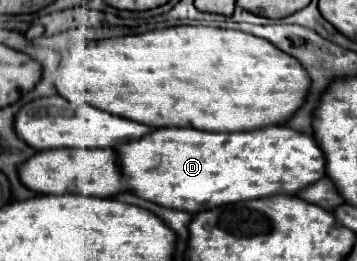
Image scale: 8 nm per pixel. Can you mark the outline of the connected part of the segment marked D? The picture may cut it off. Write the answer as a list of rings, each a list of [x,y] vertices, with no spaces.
[[[268,126],[252,132],[230,134],[202,132],[196,128],[156,128],[140,140],[118,146],[116,152],[120,160],[120,170],[124,172],[124,182],[134,194],[154,204],[184,210],[190,214],[252,198],[256,200],[276,194],[296,196],[300,190],[326,176],[326,158],[316,138],[288,126]]]

